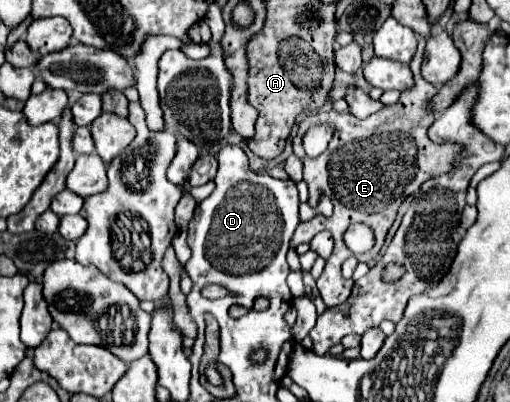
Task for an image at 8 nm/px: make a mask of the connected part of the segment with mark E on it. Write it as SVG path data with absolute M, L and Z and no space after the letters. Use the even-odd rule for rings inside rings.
M418 35L418 49L416 49L414 59L410 61L414 85L400 95L396 105L382 109L368 119L356 119L352 113L336 113L336 111L308 115L300 123L298 135L294 137L294 153L298 157L302 157L302 161L304 161L304 177L306 177L308 191L310 191L308 203L312 207L316 207L320 191L324 191L334 203L334 215L330 219L318 215L310 221L302 221L296 227L294 237L290 241L290 247L296 249L300 243L312 241L312 237L320 231L332 233L334 249L330 259L326 261L324 273L316 281L320 295L322 295L328 309L344 303L348 299L348 295L351 294L354 285L351 279L344 279L340 275L342 263L348 257L352 257L352 253L348 251L343 241L346 227L352 221L366 221L366 223L372 225L372 229L376 233L376 245L366 255L360 255L364 261L372 261L374 257L378 257L378 253L384 245L386 233L396 219L400 203L408 195L416 193L418 185L422 185L426 179L430 179L434 175L434 169L442 169L442 173L448 173L452 169L456 155L460 153L458 145L452 145L452 143L436 145L426 135L430 123L434 121L434 115L430 115L426 111L426 103L432 99L432 95L438 91L438 87L426 83L420 75L424 45L426 45L426 37ZM320 123L332 125L334 137L332 137L332 141L328 143L328 149L322 155L318 155L316 159L308 159L306 153L304 153L304 147L302 147L302 137L306 135L306 131L310 127L320 125Z

